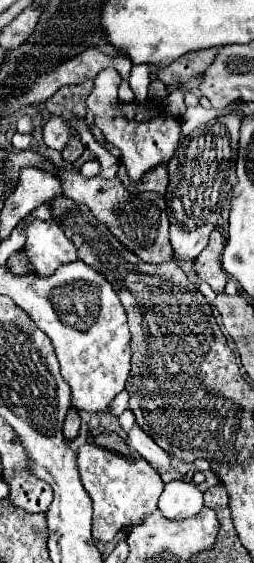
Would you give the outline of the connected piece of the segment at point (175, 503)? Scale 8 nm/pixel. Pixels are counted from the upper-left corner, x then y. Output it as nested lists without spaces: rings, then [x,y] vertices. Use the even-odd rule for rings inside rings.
[[[175,480],[165,484],[159,498],[159,510],[169,520],[183,520],[195,516],[203,508],[203,494],[189,482]]]

